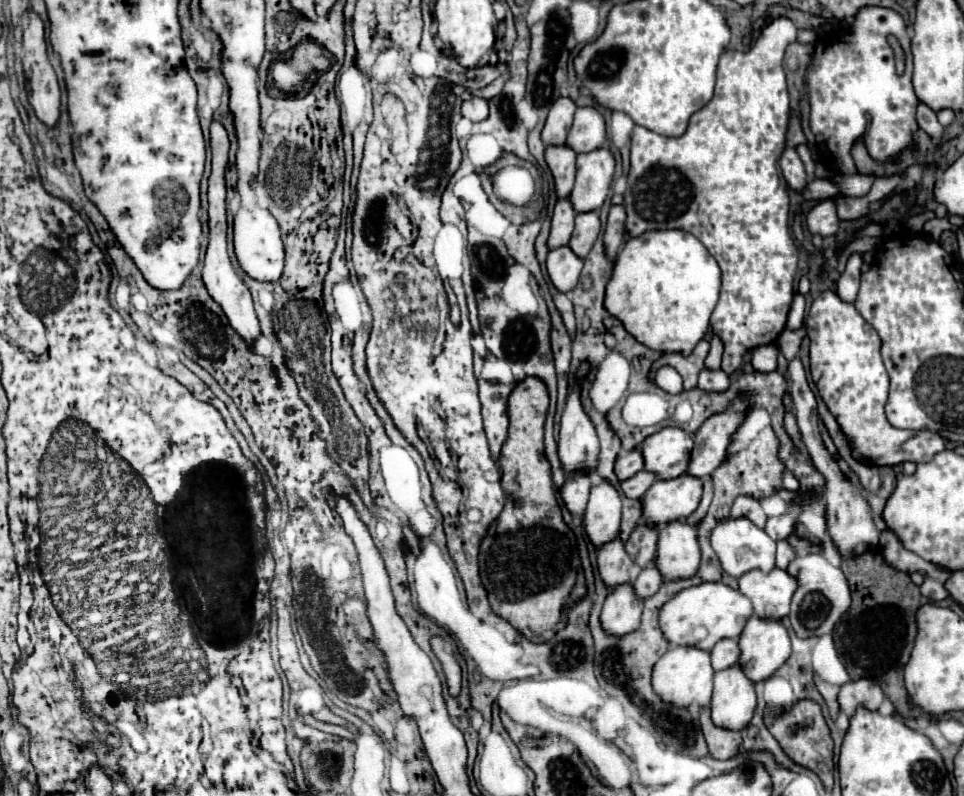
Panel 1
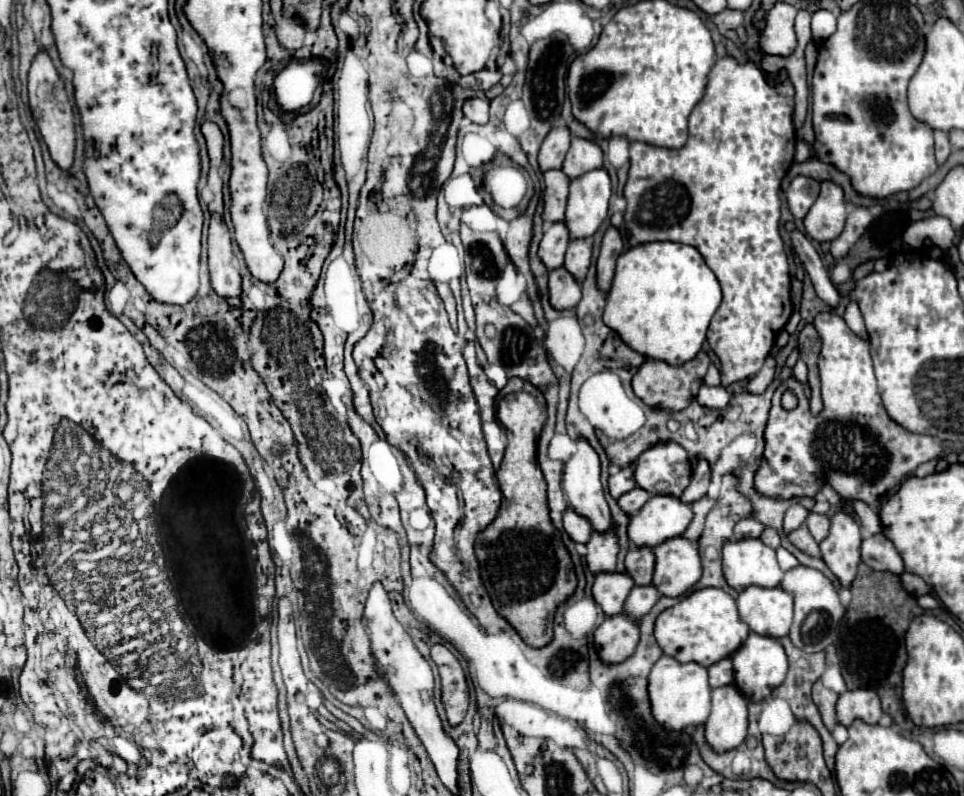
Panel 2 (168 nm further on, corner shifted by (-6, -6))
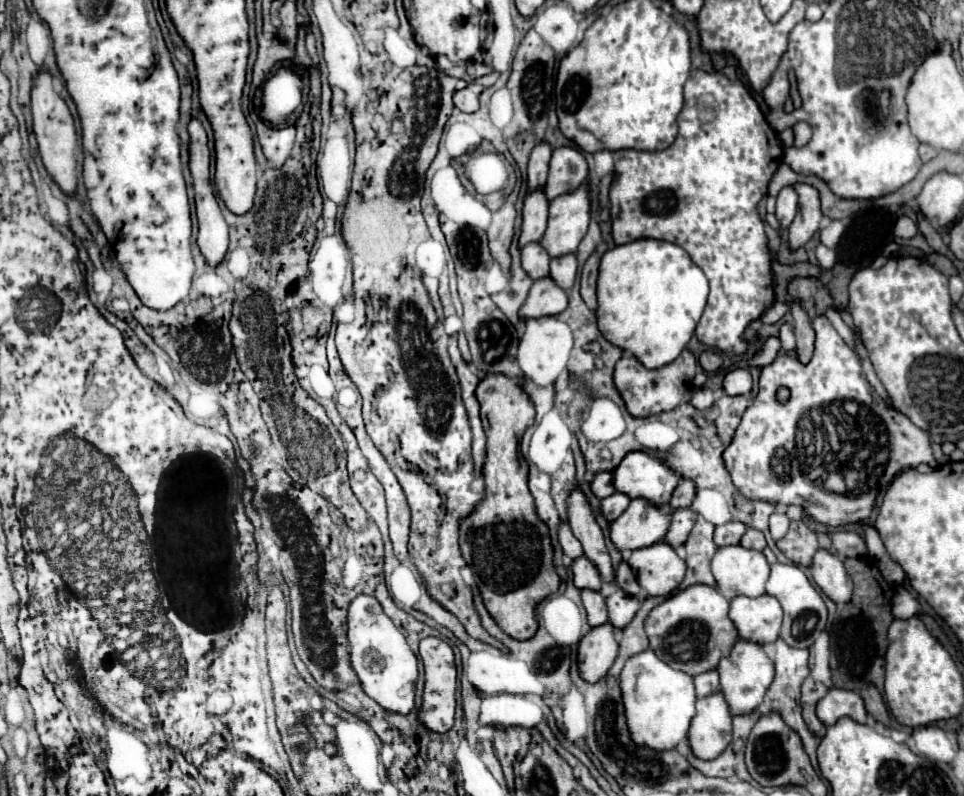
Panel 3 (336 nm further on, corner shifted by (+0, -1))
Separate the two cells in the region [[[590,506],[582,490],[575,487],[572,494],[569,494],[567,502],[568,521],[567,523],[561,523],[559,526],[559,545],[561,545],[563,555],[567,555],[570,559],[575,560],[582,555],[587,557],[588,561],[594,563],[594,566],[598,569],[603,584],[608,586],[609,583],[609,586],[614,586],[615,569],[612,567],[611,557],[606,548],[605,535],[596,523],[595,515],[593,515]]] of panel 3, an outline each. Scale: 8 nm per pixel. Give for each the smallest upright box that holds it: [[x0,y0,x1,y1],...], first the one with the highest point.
[[567,487,615,586],[559,523,583,559]]

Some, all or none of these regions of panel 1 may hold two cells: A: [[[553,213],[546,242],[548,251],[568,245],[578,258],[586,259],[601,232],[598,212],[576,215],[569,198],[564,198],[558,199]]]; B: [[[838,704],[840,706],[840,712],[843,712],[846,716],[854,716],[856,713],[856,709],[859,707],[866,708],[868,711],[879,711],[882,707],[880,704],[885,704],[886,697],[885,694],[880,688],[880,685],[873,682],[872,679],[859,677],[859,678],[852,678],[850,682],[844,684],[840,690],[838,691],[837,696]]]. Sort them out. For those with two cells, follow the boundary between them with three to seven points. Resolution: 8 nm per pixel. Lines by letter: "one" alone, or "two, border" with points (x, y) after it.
A: two, border (576, 215), (572, 230), (567, 244)
B: one

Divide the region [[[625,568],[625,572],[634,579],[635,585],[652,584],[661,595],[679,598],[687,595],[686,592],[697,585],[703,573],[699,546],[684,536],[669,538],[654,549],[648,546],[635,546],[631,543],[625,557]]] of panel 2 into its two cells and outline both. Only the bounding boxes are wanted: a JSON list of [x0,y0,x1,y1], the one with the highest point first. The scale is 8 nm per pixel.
[[652,536,703,598],[625,545,656,586]]

